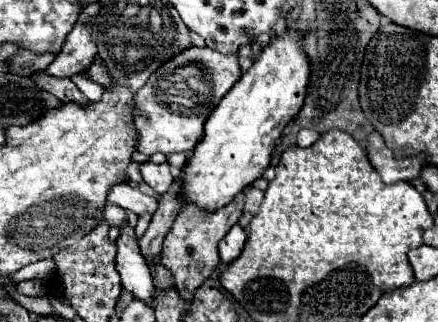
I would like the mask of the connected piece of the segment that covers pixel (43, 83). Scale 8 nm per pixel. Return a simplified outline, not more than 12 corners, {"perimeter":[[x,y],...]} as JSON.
{"perimeter":[[45,71],[31,75],[37,87],[57,95],[61,103],[85,105],[85,95],[71,79]]}

